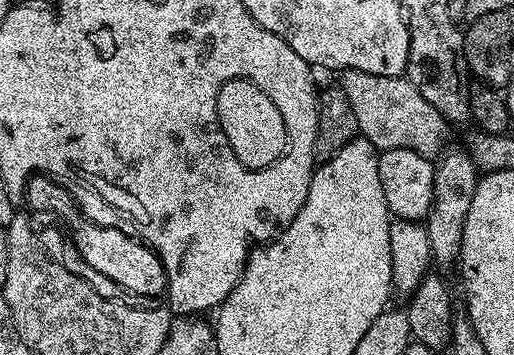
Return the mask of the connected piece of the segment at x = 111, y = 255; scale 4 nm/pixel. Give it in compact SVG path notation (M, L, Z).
M37 172L30 177L26 187L24 197L29 198L28 209L46 210L47 213L57 213L63 221L69 225L67 229L68 237L77 250L78 256L95 272L103 272L107 280L115 280L115 284L121 286L122 291L138 294L141 300L157 300L166 293L165 288L165 269L159 260L159 256L152 248L145 245L140 237L128 234L125 230L120 230L117 226L100 226L97 222L92 222L89 218L84 218L77 211L77 206L73 203L73 198L69 194L61 191L60 181L46 176L44 173Z

